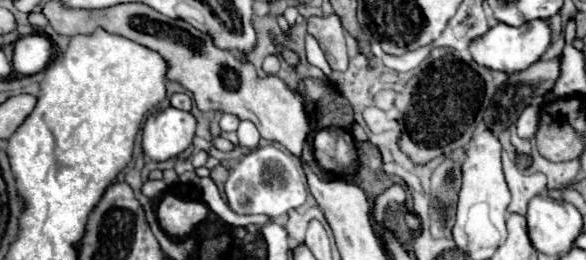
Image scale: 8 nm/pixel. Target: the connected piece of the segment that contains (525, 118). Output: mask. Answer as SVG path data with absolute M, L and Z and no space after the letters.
M529 106L521 112L519 120L517 120L517 134L521 138L533 138L539 126L539 108L541 106Z

